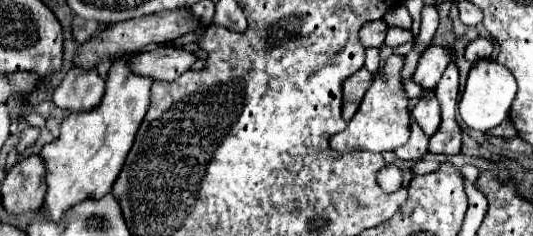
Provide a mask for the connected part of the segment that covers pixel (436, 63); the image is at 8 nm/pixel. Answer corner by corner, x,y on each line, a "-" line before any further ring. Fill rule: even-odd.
431,45
423,57
419,59
419,65
415,69
415,83
419,83
423,89
431,89
439,83
447,63
451,61
451,49

